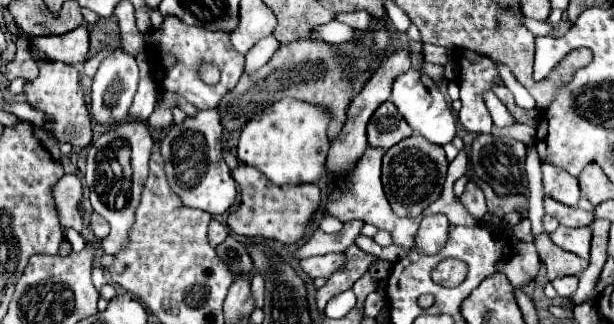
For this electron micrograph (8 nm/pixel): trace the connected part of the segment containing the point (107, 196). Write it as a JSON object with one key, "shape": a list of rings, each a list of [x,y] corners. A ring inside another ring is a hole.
{"shape":[[[126,118],[120,124],[110,126],[98,140],[94,140],[86,154],[86,184],[90,190],[90,202],[94,212],[104,216],[110,224],[110,234],[100,240],[100,248],[104,254],[116,254],[124,248],[128,240],[128,228],[132,228],[134,212],[140,204],[140,194],[144,188],[144,180],[148,178],[148,156],[152,152],[152,136],[148,124],[144,120]],[[118,150],[130,150],[130,174],[124,174],[120,160],[116,158]]]}

